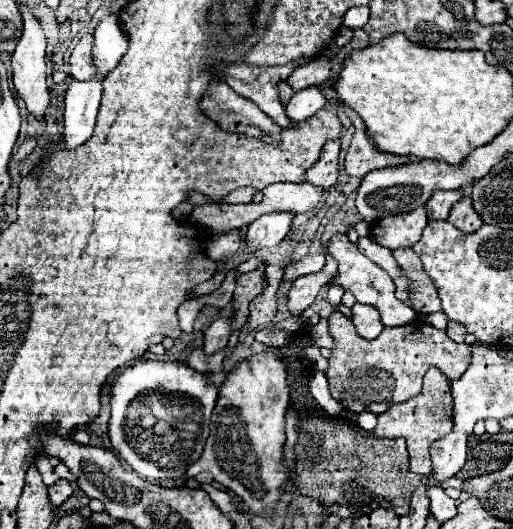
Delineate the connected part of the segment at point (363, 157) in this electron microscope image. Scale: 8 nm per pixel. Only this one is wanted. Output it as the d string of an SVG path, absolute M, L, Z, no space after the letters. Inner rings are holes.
M339 105L339 109L349 115L349 119L353 121L353 125L357 129L351 139L351 147L347 151L347 157L345 157L347 175L365 177L373 169L395 167L395 165L403 165L403 163L411 161L411 157L397 157L397 155L377 151L377 147L365 137L365 127L361 125L361 117L357 117L357 113L353 113L347 105Z

